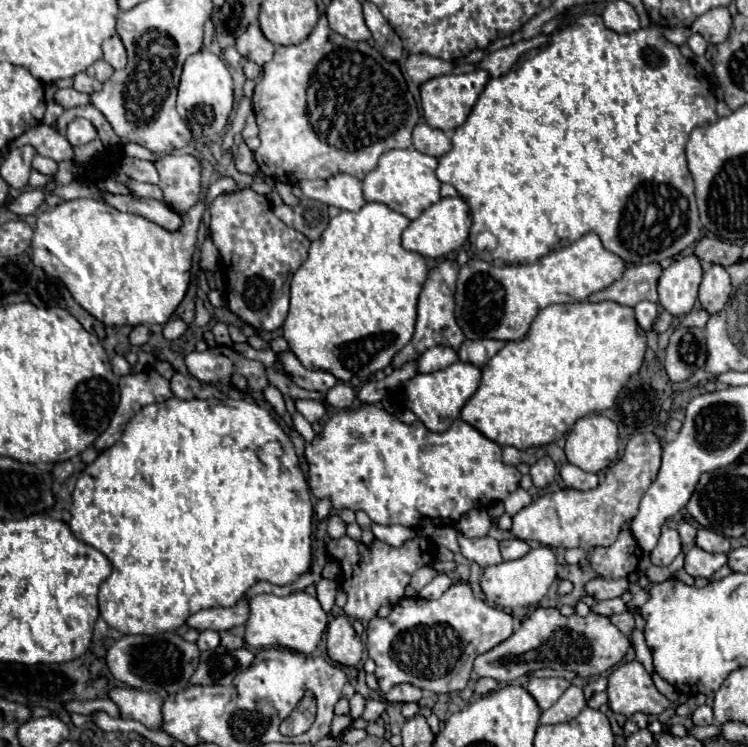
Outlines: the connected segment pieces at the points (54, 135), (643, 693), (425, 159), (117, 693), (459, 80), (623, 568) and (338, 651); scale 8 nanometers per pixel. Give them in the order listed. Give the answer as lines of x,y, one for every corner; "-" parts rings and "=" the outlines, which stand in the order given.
40,123
34,129
28,129
24,135
20,135
10,143
10,147
22,147
22,145
32,145
42,157
50,157
56,163
74,161
74,149
68,143
68,139
60,135
54,127
48,127
44,123
=
634,659
616,667
608,677
608,705
614,713
624,713
626,717
642,711
646,715
660,715
664,709
677,708
688,697
681,694
678,701
666,699
652,683
650,673
644,665
=
414,147
408,149
392,149
384,153
378,161
378,167
366,175
364,183
364,199
384,203
390,209
406,215
408,219
416,219
424,209
440,201
440,181
436,177
438,159
416,151
=
112,689
110,699
116,701
120,707
122,719
134,719
140,721
144,727
162,731
160,727
160,703
164,699
152,691
140,691
140,689
=
476,69
476,71
470,71
470,73
456,73
456,75
440,75
440,77
434,77
430,81
426,81
422,87
420,87
420,97
422,97
422,109
424,109
424,119
430,127
436,127
440,131
454,131
456,127
460,127
476,99
480,97
480,91
484,89
484,85
488,83
490,75
482,69
=
624,529
616,543
610,547
596,547
590,555
592,569
604,577
604,579
620,579
628,577
638,569
638,561
642,557
642,551
634,539
634,535
=
340,615
330,621
328,631
326,631
326,647
328,647
328,657
340,665
354,667
362,659
362,641
352,629
350,621

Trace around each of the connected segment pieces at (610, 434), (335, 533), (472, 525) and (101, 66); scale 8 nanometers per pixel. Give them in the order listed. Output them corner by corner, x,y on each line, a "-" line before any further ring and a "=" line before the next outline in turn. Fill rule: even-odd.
586,415
570,429
564,451
572,465
600,473
618,457
618,427
604,415
=
332,515
328,519
328,535
332,539
340,539
342,535
346,535
346,523
338,515
=
484,509
468,511
468,515
464,515
456,523
456,529
462,529
466,537
486,537
492,527
494,527
494,521
=
102,59
102,61
96,61
94,65
90,65
86,73
88,73
88,75
92,75
92,77
96,77
98,81
106,81
106,79
110,79
110,77
112,77
114,69
110,67
110,63
106,63
106,61

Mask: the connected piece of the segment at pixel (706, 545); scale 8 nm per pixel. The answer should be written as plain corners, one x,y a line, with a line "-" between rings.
700,529
696,535
696,545
708,553
728,553
730,541
728,537
722,537
710,529

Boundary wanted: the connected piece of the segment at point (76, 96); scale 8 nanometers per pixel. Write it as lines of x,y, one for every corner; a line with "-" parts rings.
58,89
56,95
54,95
56,103
62,105
64,109
70,109
70,107
80,107
80,105
88,105
90,103
90,97
86,93
80,93
76,89

